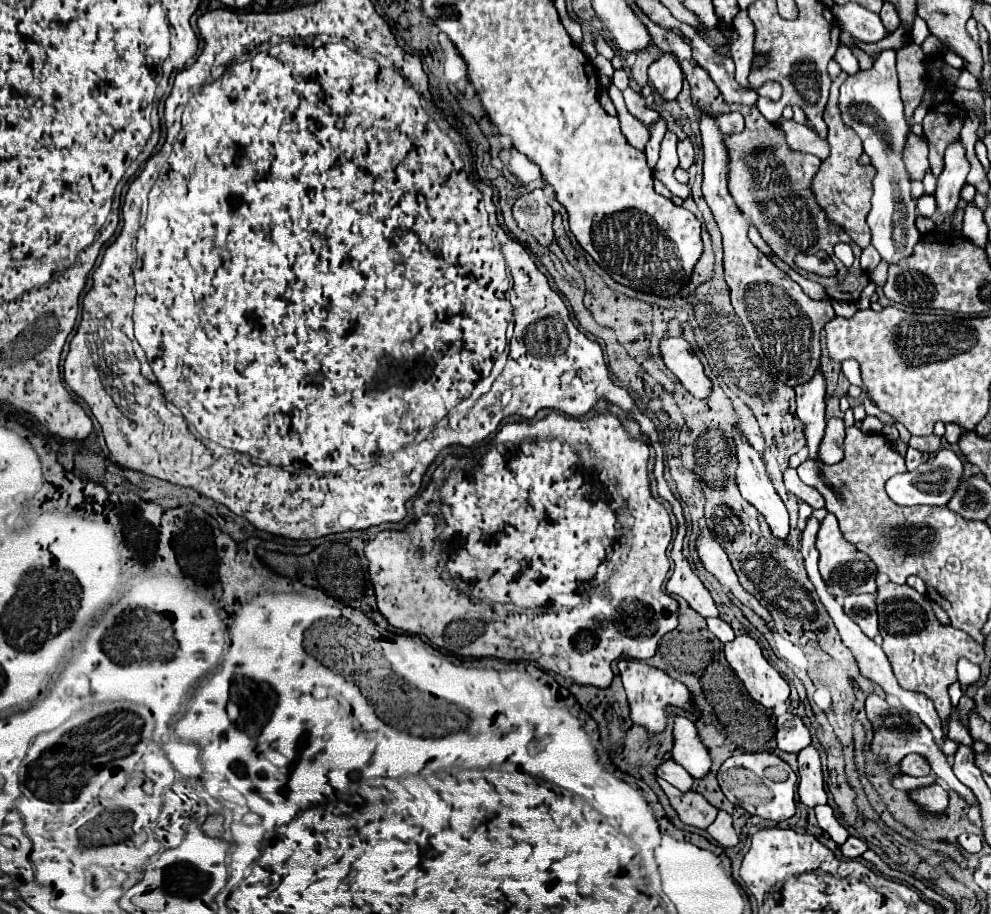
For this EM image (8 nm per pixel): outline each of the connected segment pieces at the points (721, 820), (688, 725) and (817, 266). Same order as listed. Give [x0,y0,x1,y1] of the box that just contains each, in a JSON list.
[[707,811,739,847],[673,715,711,779],[795,251,837,277]]

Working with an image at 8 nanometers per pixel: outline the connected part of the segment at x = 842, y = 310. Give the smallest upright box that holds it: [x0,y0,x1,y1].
[831,301,857,317]

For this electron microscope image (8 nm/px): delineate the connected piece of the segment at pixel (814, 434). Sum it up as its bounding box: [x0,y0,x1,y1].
[795,369,825,457]

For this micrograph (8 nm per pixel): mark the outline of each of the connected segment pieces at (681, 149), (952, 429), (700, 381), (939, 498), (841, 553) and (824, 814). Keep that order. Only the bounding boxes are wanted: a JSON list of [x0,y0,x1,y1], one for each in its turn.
[[677,139,693,169],[945,423,967,445],[659,337,711,397],[885,449,963,505],[817,513,877,599],[815,805,849,845]]

